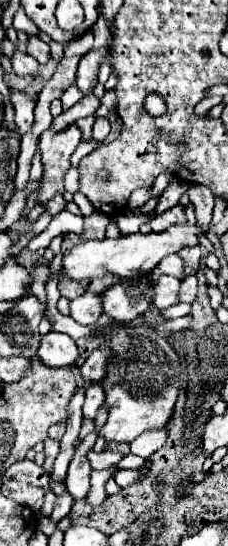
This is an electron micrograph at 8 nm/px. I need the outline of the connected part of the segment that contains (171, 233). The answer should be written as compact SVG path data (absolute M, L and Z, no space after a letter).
M174 224L166 232L160 234L130 234L118 240L100 240L100 242L82 242L74 246L68 254L62 258L62 272L60 276L72 278L72 280L94 280L94 278L104 278L104 276L118 276L118 278L132 278L136 274L146 274L152 272L160 260L168 254L178 252L184 246L198 246L198 234L202 228L186 224Z

